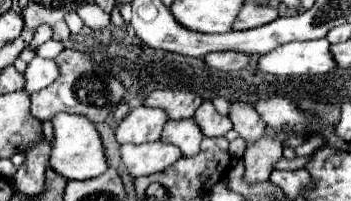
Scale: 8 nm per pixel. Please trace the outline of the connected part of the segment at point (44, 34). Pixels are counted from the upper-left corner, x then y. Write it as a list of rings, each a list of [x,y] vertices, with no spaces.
[[[39,26],[37,32],[35,32],[35,36],[33,36],[33,40],[31,40],[31,46],[33,46],[33,48],[41,46],[43,42],[47,42],[47,40],[51,38],[51,34],[53,34],[51,26]]]

